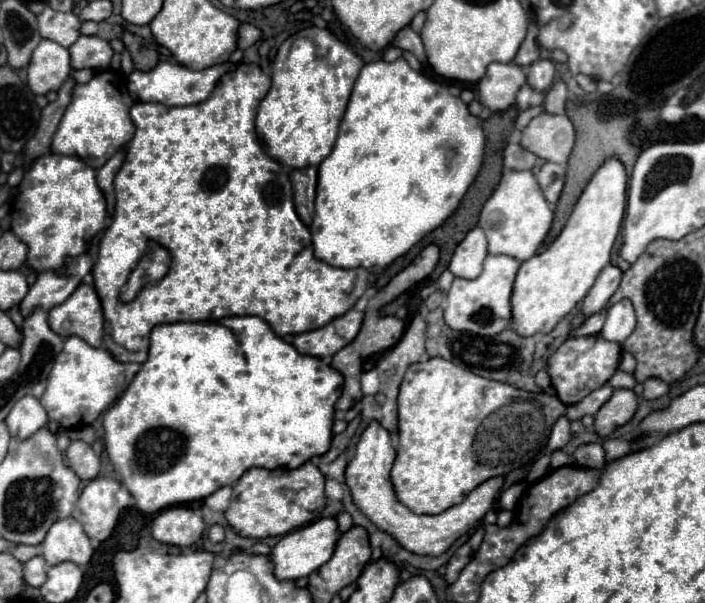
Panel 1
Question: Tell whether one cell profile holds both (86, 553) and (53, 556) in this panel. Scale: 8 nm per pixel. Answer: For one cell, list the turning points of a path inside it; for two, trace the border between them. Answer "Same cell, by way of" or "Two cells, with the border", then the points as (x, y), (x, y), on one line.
Same cell, by way of (76, 553), (68, 545)

